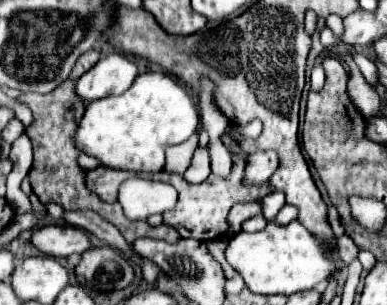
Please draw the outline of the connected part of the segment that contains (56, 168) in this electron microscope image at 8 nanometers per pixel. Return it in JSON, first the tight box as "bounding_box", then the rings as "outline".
{"bounding_box":[20,79,176,243],"outline":[[[66,79],[62,85],[58,85],[52,93],[40,95],[40,93],[26,93],[20,97],[22,103],[26,103],[32,109],[34,121],[30,127],[26,127],[26,135],[30,137],[34,145],[34,161],[28,171],[28,179],[32,183],[32,191],[38,195],[40,203],[58,203],[64,211],[82,211],[90,209],[96,211],[104,221],[112,223],[128,243],[136,241],[138,237],[152,237],[152,239],[164,239],[168,243],[176,241],[176,231],[160,225],[150,227],[146,221],[126,221],[122,207],[118,203],[104,203],[96,193],[90,193],[84,185],[84,169],[78,167],[78,149],[74,149],[74,143],[70,137],[74,135],[74,129],[78,127],[78,121],[82,119],[82,113],[86,109],[86,103],[74,93],[74,81]]]}

